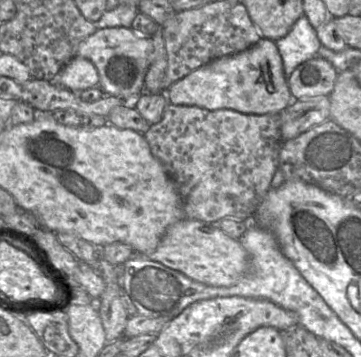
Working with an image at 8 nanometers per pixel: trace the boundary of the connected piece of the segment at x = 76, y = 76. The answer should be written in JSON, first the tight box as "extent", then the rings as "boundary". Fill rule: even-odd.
{"extent":[57,57,99,92],"boundary":[[[74,57],[60,72],[57,83],[72,92],[78,92],[98,87],[99,74],[91,61]]]}

